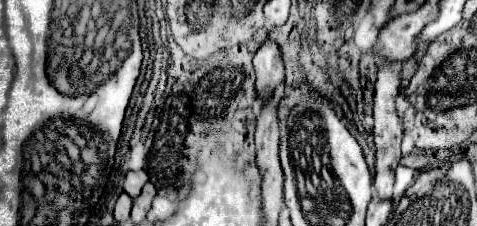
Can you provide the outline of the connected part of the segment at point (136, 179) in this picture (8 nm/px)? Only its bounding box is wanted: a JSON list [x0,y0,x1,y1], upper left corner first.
[124,170,148,198]

